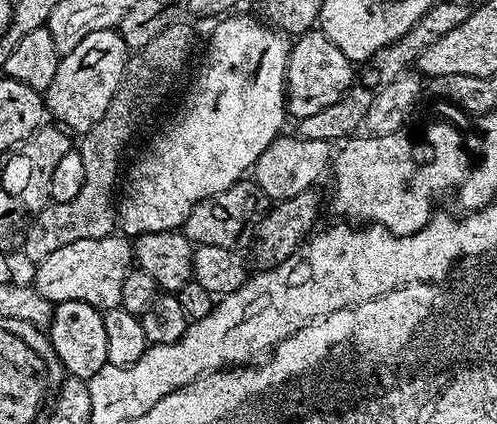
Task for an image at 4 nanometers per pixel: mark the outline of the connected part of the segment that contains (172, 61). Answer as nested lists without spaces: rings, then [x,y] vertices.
[[[175,21],[170,24],[164,33],[158,34],[144,45],[143,48],[135,50],[126,60],[126,72],[118,86],[118,92],[112,97],[108,105],[108,113],[92,125],[81,136],[82,146],[77,148],[77,153],[83,158],[84,179],[83,185],[76,197],[65,202],[49,202],[46,208],[41,211],[32,221],[28,233],[24,237],[20,251],[31,259],[31,264],[36,265],[44,261],[51,253],[56,253],[56,249],[64,249],[64,245],[72,245],[72,241],[88,241],[96,237],[108,237],[115,234],[119,226],[118,212],[116,210],[116,194],[114,195],[114,186],[119,186],[120,171],[118,175],[118,166],[122,163],[122,150],[126,147],[126,142],[130,139],[130,134],[165,101],[170,95],[170,90],[174,87],[174,82],[178,79],[178,74],[186,67],[186,62],[190,59],[190,46],[194,43],[194,31],[183,21]]]

